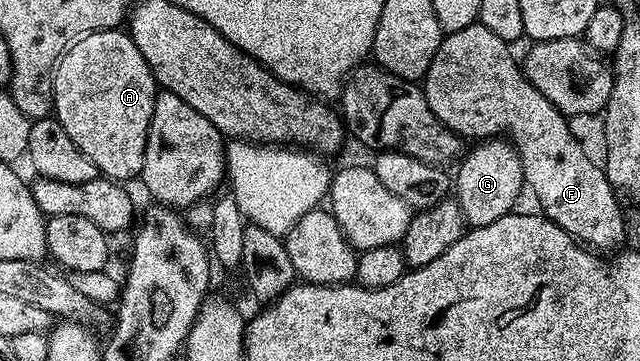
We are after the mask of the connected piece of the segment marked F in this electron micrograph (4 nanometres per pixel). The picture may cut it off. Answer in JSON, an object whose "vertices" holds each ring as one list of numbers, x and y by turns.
{"vertices":[[477,23,470,27,462,27,462,31,454,31,447,34,441,40,438,51,434,55,434,59,430,63,428,72,424,74,422,78,422,88,424,90,424,98,426,103,430,103,430,111,434,111,434,115,438,115,438,119,446,126,450,127,450,131,454,131,460,138,468,139,468,137,476,137,474,139,487,139,487,138,499,138,501,135,506,135,507,140,512,142,520,153,521,163,524,166,524,179,527,188,532,188,532,193,536,196,536,201,539,212,543,216,548,217,554,223,558,223,558,227,562,227,567,231,569,235,575,237,582,245,591,247,596,251,616,251,621,248,620,245,624,241,624,213,620,210,620,201,618,198,617,190,613,189,612,184,609,183,608,177,604,174,603,168,599,164,595,165,592,162,592,157,586,150,580,146,578,138,572,134,572,129,568,126,569,118,565,114,561,113,558,106,554,103,550,103,550,99,546,99,546,95,542,95,542,91,538,91,529,83,527,77,524,76,523,68,512,58,509,42,503,41,494,35,493,31,490,31,482,25]]}

